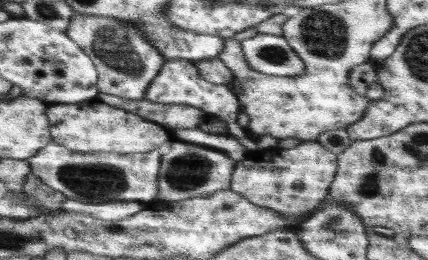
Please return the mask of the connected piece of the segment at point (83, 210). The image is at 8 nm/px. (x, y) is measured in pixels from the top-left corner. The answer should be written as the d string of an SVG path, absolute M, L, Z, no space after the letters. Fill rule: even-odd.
M65 198L65 202L61 202L61 210L67 212L77 212L77 214L89 214L100 220L118 221L123 220L145 210L147 206L139 201L117 201L117 202L101 202L101 203L85 203L75 202L75 199Z

